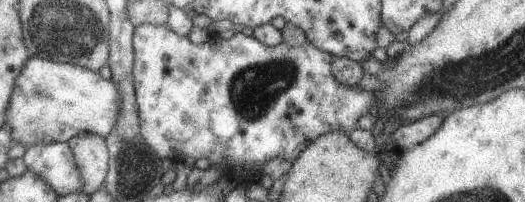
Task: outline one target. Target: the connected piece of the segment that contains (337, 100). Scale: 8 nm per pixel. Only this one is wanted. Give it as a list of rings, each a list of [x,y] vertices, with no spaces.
[[[141,24],[134,27],[134,36],[132,39],[134,49],[134,88],[136,91],[136,102],[140,117],[140,132],[143,139],[149,147],[152,147],[159,157],[169,157],[171,153],[176,152],[177,159],[191,157],[197,161],[199,158],[208,158],[211,164],[219,165],[225,159],[233,165],[239,165],[245,169],[245,175],[249,177],[252,173],[257,173],[261,177],[265,176],[261,172],[263,165],[274,157],[281,157],[285,161],[293,163],[305,151],[305,148],[313,143],[320,135],[331,132],[341,132],[349,135],[352,129],[357,127],[357,121],[363,113],[375,112],[380,109],[378,102],[377,90],[355,90],[342,89],[332,72],[333,56],[318,47],[315,47],[311,42],[307,41],[298,46],[290,46],[288,43],[281,42],[273,47],[261,43],[254,36],[247,36],[243,32],[237,32],[230,39],[223,39],[219,33],[213,32],[208,39],[197,45],[193,43],[188,36],[181,36],[174,32],[167,24],[157,26],[155,24]]]

